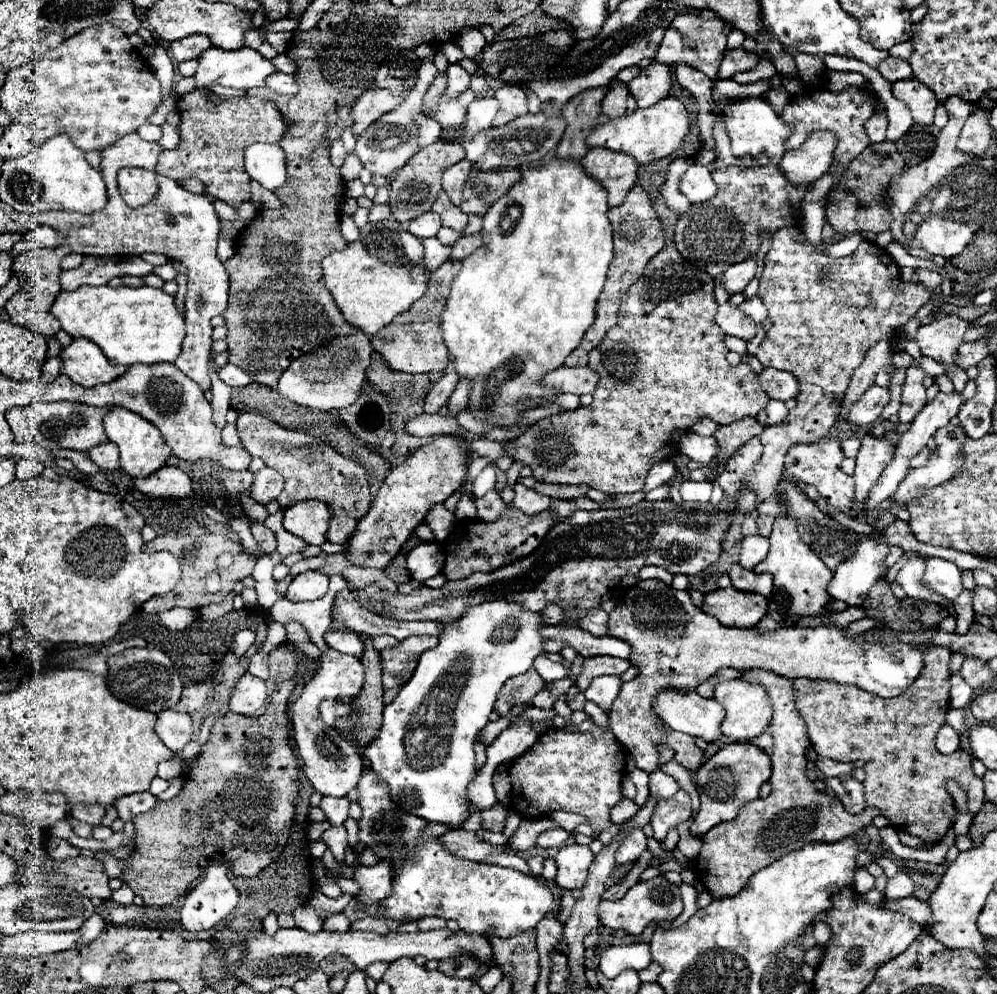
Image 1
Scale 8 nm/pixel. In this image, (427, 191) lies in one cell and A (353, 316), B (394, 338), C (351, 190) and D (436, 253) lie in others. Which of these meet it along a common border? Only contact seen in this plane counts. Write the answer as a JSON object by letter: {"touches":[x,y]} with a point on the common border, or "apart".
{"A":{"touches":[398,221]},"B":"apart","C":"apart","D":"apart"}

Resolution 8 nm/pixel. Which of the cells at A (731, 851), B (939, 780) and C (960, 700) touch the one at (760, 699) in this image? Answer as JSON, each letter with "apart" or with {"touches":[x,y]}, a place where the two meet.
{"A":{"touches":[767,695]},"B":"apart","C":"apart"}

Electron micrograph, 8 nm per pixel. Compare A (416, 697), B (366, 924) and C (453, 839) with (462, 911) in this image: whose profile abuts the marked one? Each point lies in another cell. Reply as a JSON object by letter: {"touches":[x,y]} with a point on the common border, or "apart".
{"A":{"touches":[393,800]},"B":{"touches":[384,917]},"C":{"touches":[478,861]}}

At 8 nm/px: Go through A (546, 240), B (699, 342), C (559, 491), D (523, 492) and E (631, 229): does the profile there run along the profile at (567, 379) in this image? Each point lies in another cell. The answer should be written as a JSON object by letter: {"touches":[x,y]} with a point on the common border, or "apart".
{"A":{"touches":[551,387]},"B":{"touches":[597,373]},"C":"apart","D":"apart","E":{"touches":[575,366]}}

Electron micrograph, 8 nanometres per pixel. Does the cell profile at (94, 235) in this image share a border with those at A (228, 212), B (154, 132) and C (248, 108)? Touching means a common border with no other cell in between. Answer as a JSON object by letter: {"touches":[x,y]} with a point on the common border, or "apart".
{"A":{"touches":[215,210]},"B":{"touches":[145,139]},"C":{"touches":[166,176]}}

